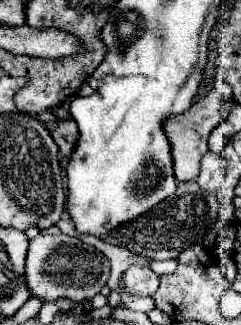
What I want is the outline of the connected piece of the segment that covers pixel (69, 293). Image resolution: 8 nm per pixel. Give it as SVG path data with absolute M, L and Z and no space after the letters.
M39 235L31 239L27 257L27 279L33 297L53 301L59 297L69 297L75 301L85 301L97 295L109 279L109 259L91 245L85 245L77 237L69 235Z

